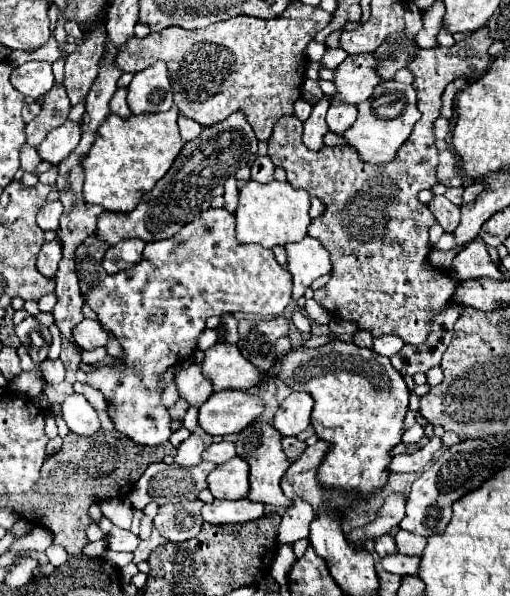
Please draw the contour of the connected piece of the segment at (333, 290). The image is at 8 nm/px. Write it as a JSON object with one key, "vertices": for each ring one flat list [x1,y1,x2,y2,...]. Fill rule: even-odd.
{"vertices":[[485,25,479,31,469,33,463,41,449,47,447,55,441,53,441,47,417,51,415,59,411,59,407,69,415,77,413,87,417,89,417,105,419,105,419,111,423,113,423,117,419,119,419,123,415,123,411,139,407,139,407,143,403,143,403,147,397,151,397,155,391,163,383,163,383,165,365,163,359,157,357,149,349,147,349,145,325,147,323,151,319,151,319,155,315,155,313,151,307,151,307,147,303,145,303,141,301,141,303,123,295,115,279,119,279,123,273,129,273,135,269,139,269,159,273,161,273,165,285,169,287,179,293,187,301,187,301,189,309,191,311,197,319,197,325,203,325,213,321,217,313,219,311,227,307,231,311,237,317,237,323,243,323,247,327,247,327,251,331,253,331,263,333,263,331,279,325,287,317,289,315,301,321,307,329,309,329,313,333,313,333,317,351,321,351,323,359,325,359,329,369,331,373,337,397,335,405,343,413,343,413,345,423,343,429,333,429,323,427,323,429,315,439,311,439,307,443,307,443,303,447,303,453,297,453,293,457,291,459,283,453,281,451,273,437,271,427,259,429,249,431,249,427,229,435,223,435,217,429,211,429,207,417,199,417,193,421,189,429,189,437,183,437,179,435,179,437,147,435,147,435,137,433,137,433,121,439,117,441,95,451,81,455,81,459,77,467,77,467,79,479,77,489,69,491,43,493,43,493,39,489,37,487,25]]}

